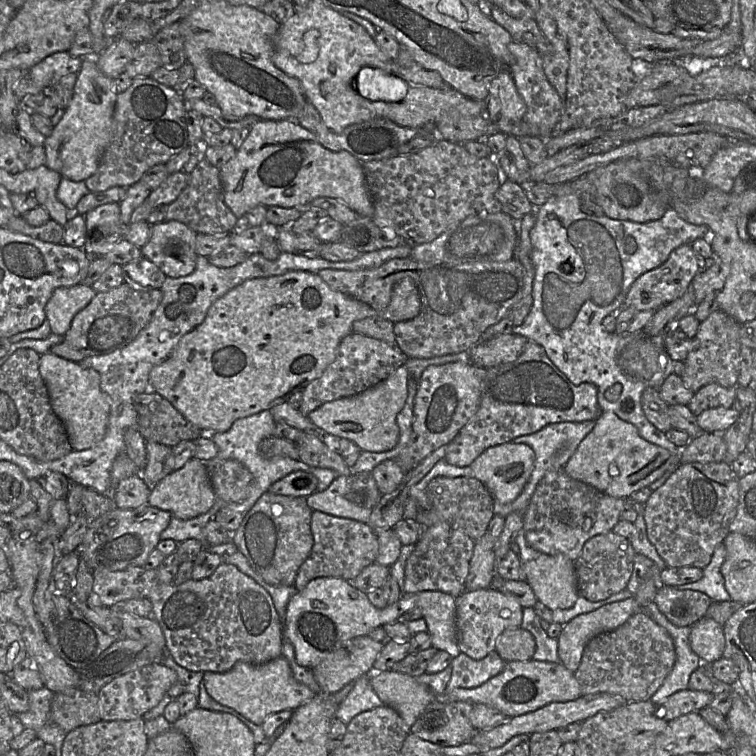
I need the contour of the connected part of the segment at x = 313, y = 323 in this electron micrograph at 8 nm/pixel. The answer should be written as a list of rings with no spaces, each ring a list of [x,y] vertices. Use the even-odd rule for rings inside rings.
[[[289,271],[285,274],[264,278],[253,278],[244,281],[218,298],[209,307],[204,321],[190,332],[186,333],[174,348],[172,353],[164,361],[154,366],[149,373],[150,389],[169,401],[184,418],[197,427],[202,433],[225,432],[240,418],[257,414],[264,410],[270,410],[276,405],[284,403],[294,393],[303,389],[314,379],[318,378],[324,370],[334,361],[341,340],[352,333],[352,325],[355,321],[367,317],[379,315],[392,323],[411,320],[416,317],[421,309],[419,291],[413,279],[405,277],[395,283],[392,289],[391,300],[388,306],[377,312],[368,304],[361,302],[349,295],[331,289],[317,273],[306,271]]]

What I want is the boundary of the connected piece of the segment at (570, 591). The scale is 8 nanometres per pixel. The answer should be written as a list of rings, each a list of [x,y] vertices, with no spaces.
[[[542,553],[523,564],[523,571],[542,608],[571,608],[580,595],[575,563],[564,554]]]

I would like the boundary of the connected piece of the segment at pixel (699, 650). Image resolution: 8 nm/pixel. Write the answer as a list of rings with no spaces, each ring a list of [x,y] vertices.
[[[705,615],[691,626],[690,646],[704,664],[710,665],[723,657],[724,627]]]

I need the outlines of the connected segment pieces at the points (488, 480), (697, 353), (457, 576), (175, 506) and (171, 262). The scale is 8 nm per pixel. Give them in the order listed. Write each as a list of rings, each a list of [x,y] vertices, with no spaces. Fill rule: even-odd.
[[[508,442],[486,449],[470,465],[473,477],[482,482],[502,504],[513,502],[522,492],[535,466],[534,450],[527,444]]]
[[[720,309],[700,322],[694,337],[698,346],[686,357],[682,380],[686,388],[696,393],[703,386],[717,383],[723,387],[736,387],[741,364],[741,324]]]
[[[440,522],[427,528],[406,561],[404,593],[439,591],[450,594],[454,598],[459,597],[466,592],[465,583],[474,543],[475,541],[462,529],[455,528],[447,522]]]
[[[191,458],[182,468],[172,471],[151,488],[147,505],[167,511],[178,519],[189,520],[207,513],[215,501],[216,495],[209,478],[207,463]]]
[[[171,220],[150,227],[150,238],[140,248],[142,256],[156,264],[167,277],[191,274],[196,268],[197,233],[182,222]]]

